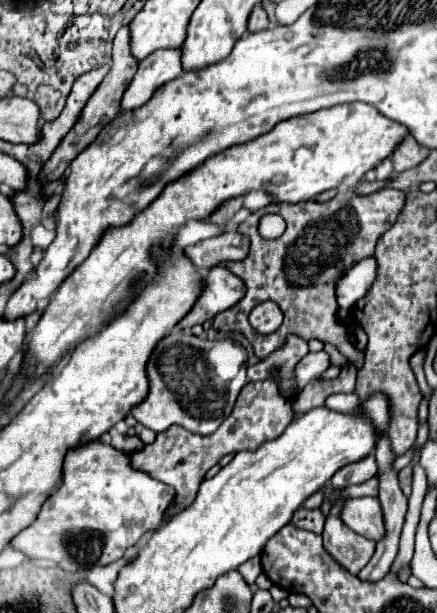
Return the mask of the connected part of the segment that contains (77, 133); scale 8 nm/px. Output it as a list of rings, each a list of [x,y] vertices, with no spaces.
[[[124,26],[118,30],[116,38],[114,38],[114,52],[112,52],[112,68],[108,72],[108,76],[104,78],[104,82],[100,84],[100,88],[96,88],[96,92],[92,94],[92,100],[88,100],[86,108],[84,108],[84,116],[80,116],[80,124],[76,124],[76,128],[72,130],[72,134],[68,134],[62,142],[60,148],[56,148],[56,152],[52,154],[52,160],[48,160],[48,164],[44,164],[44,172],[40,174],[40,180],[58,180],[64,170],[68,168],[68,164],[88,146],[96,140],[96,136],[100,134],[100,130],[110,124],[118,114],[120,114],[120,100],[124,90],[128,88],[128,84],[132,82],[132,76],[136,74],[138,68],[138,60],[132,56],[130,52],[130,26]]]

